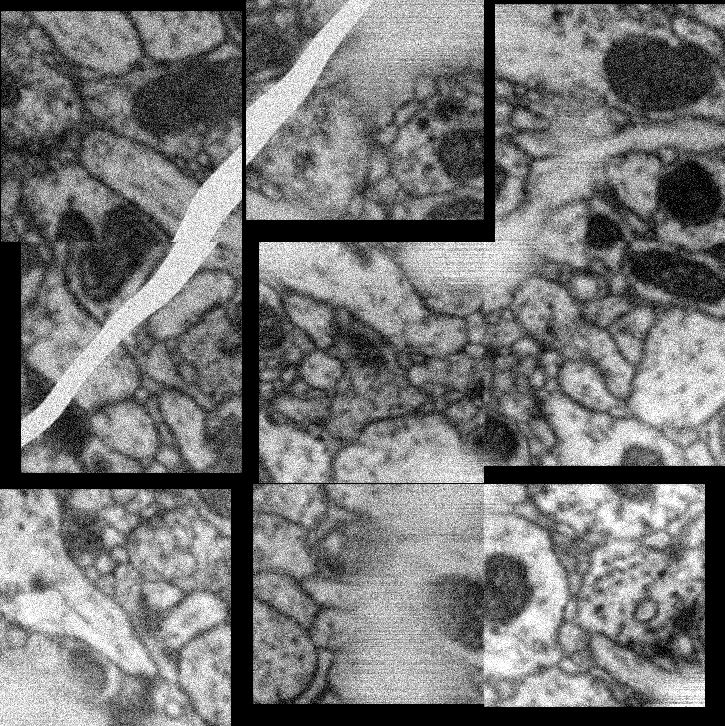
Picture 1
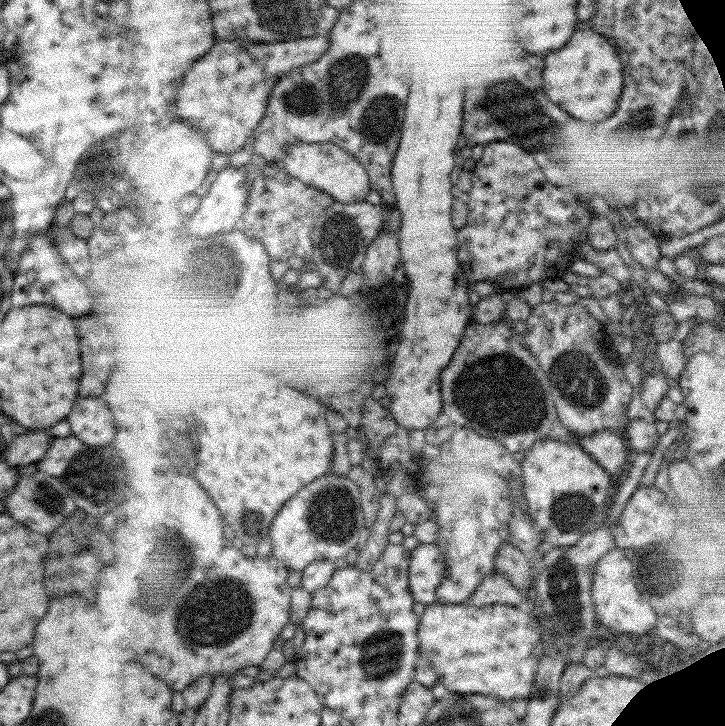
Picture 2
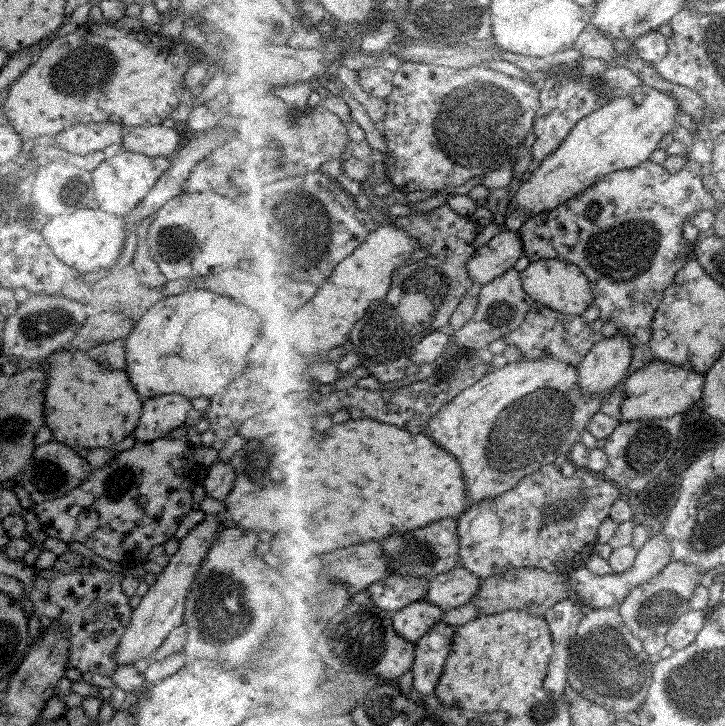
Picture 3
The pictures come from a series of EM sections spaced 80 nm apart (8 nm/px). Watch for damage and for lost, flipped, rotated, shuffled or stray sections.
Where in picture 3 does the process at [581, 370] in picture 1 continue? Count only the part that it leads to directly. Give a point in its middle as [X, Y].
[161, 416]

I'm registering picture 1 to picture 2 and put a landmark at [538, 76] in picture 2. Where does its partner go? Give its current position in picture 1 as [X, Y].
[151, 64]

